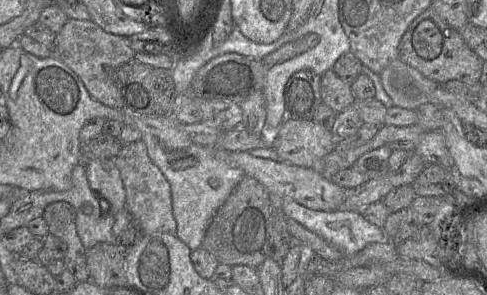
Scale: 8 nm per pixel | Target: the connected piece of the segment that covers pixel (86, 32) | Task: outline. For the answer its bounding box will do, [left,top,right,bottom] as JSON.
[53,19,135,109]

